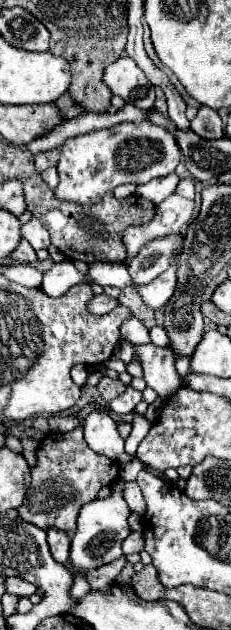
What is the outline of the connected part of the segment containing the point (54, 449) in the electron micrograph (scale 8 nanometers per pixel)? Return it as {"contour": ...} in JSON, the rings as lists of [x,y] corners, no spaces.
{"contour":[[[91,400],[89,404],[85,404],[75,412],[75,416],[79,418],[77,428],[73,428],[67,434],[47,434],[41,446],[37,448],[37,466],[31,468],[33,480],[23,504],[19,506],[19,516],[25,522],[31,522],[43,530],[55,526],[59,530],[73,534],[81,506],[85,502],[95,500],[97,492],[103,486],[111,484],[111,466],[113,466],[113,478],[119,476],[119,466],[107,456],[93,452],[83,438],[83,424],[87,414],[93,412],[93,408],[95,408],[95,400]]]}

